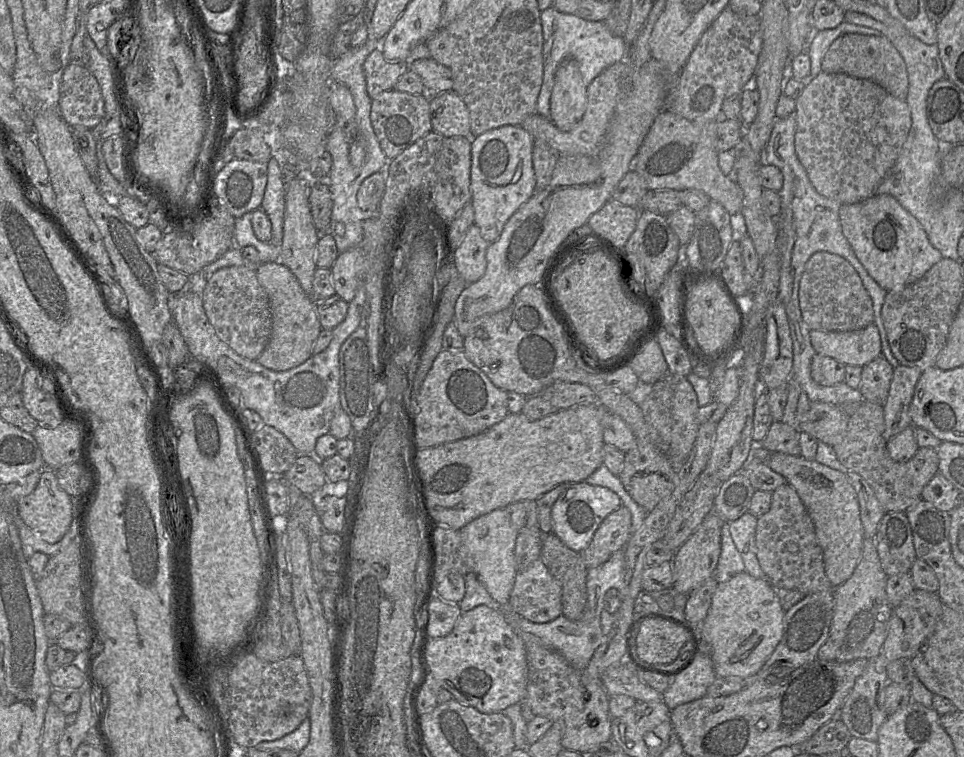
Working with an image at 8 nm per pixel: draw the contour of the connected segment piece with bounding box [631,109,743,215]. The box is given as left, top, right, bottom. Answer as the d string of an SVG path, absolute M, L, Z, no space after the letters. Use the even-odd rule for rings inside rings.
M663 109L652 124L644 138L638 153L632 160L632 169L643 179L648 190L688 190L695 189L704 192L711 201L723 206L730 214L741 213L743 194L737 183L725 176L719 168L718 151L716 150L717 120L695 122L688 120L667 109Z

